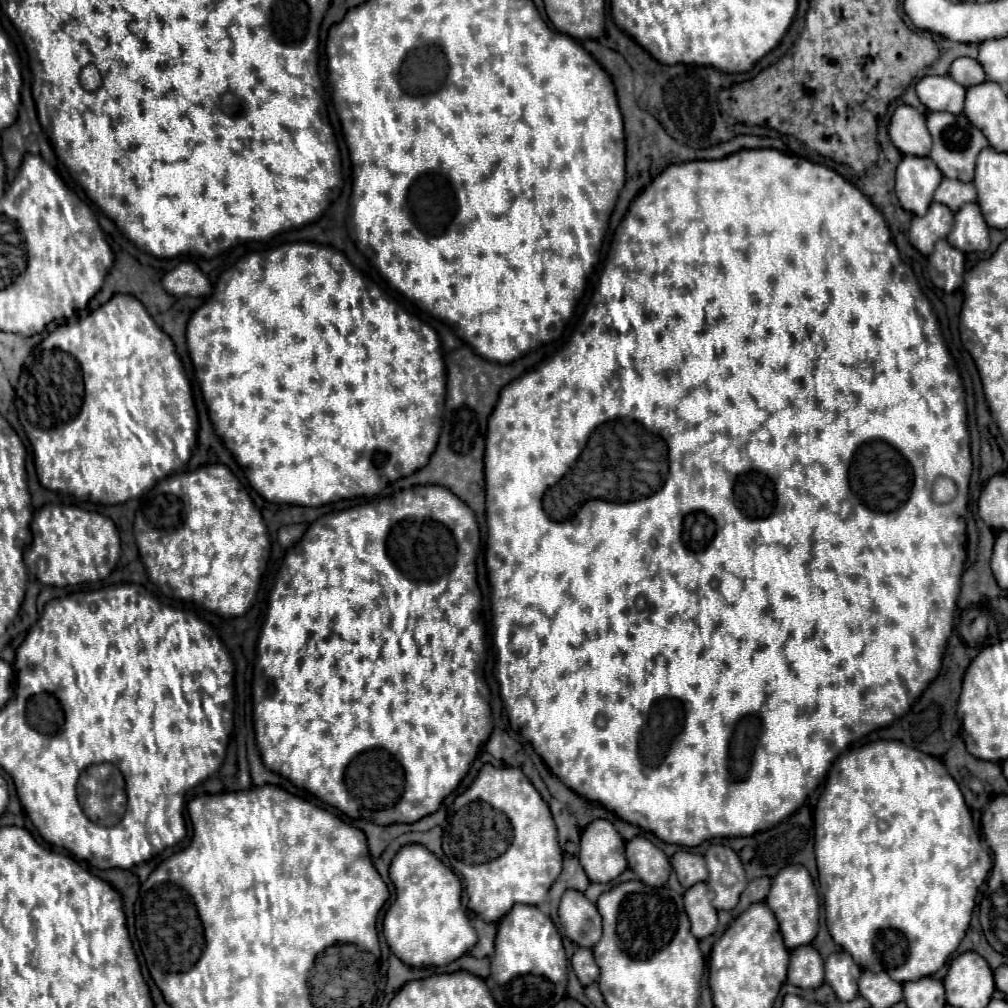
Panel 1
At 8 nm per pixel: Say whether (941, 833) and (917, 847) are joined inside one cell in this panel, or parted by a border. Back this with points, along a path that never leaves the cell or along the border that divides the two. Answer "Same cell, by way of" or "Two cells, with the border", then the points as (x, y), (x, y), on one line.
Same cell, by way of (936, 836)

